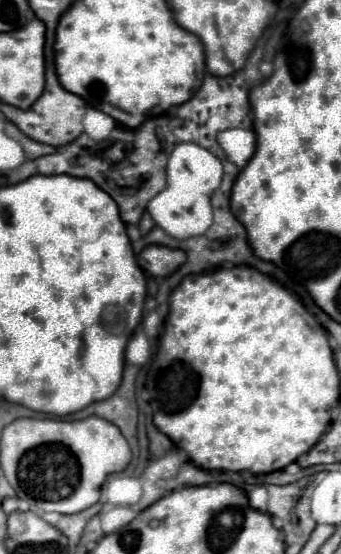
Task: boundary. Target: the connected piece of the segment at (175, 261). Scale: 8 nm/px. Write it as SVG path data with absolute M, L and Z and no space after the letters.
M147 245L139 255L141 255L141 261L145 263L145 271L155 277L171 275L187 259L185 251L169 249L163 245Z

